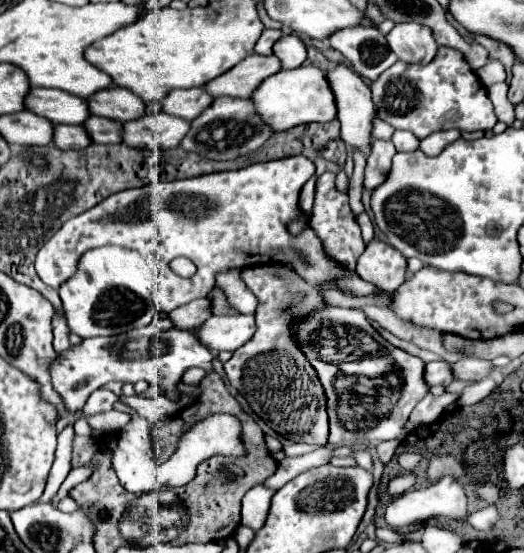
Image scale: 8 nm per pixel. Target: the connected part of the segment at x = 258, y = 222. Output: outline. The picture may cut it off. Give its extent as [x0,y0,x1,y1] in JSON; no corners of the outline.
[35,155,377,311]

